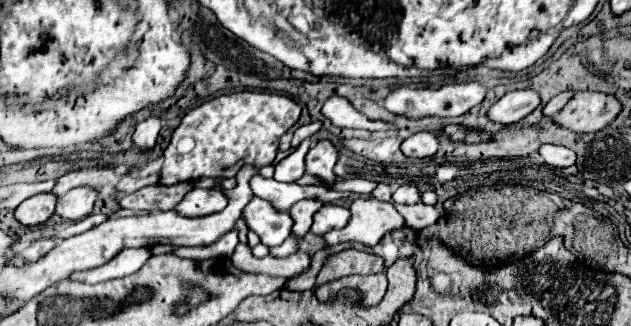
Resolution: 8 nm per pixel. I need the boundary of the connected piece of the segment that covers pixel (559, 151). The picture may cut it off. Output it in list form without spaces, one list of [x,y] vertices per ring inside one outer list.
[[[544,144],[540,148],[542,158],[546,160],[546,164],[554,166],[554,168],[568,168],[576,162],[576,154],[570,148],[564,146],[554,146],[554,144]]]

